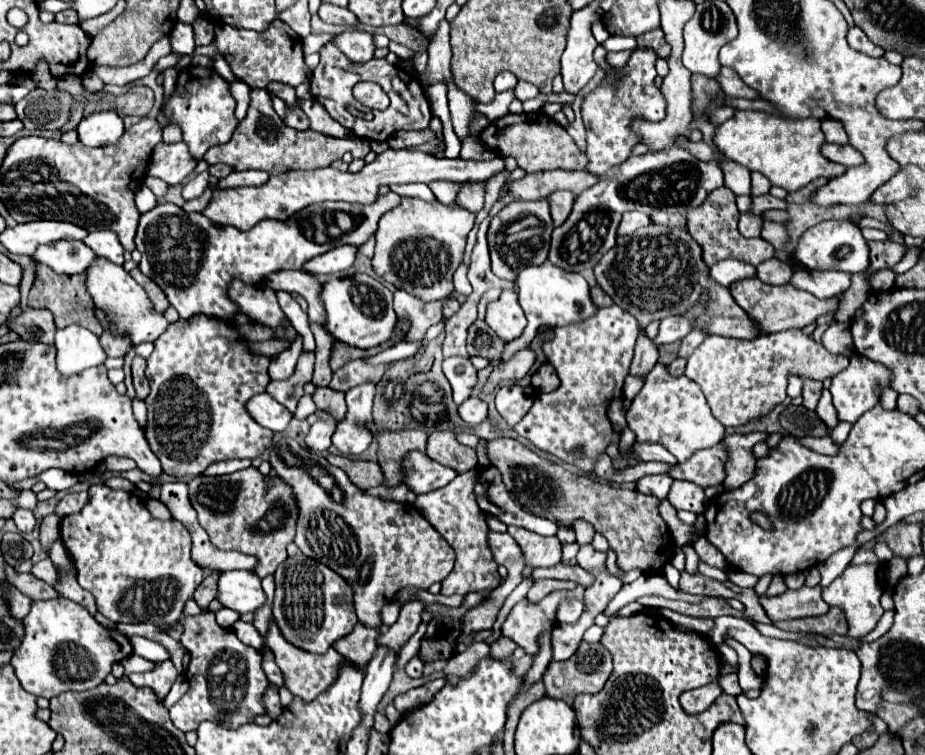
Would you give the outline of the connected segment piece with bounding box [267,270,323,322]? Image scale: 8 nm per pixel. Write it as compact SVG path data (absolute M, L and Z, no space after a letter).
M281 270L281 272L269 274L267 284L273 290L285 290L285 292L301 294L309 304L309 320L323 322L323 304L319 300L321 284L315 280L315 276L311 276L303 270Z

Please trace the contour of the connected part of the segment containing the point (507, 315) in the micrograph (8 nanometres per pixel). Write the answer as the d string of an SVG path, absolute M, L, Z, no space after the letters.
M503 290L495 302L487 304L485 322L505 342L519 338L527 326L527 318L523 318L523 310L517 302L517 292L515 290Z

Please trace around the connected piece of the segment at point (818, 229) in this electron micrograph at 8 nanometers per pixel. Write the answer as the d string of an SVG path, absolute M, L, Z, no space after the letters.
M829 220L817 226L811 226L799 240L797 252L793 258L801 262L807 270L839 270L847 274L865 272L869 266L869 246L867 240L861 236L859 226L847 220Z

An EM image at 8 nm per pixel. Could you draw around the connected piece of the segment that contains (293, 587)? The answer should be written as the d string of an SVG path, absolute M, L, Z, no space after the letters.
M297 554L281 562L279 570L275 570L273 618L287 642L293 642L293 646L315 654L325 654L357 624L357 614L353 608L353 590L347 582L343 582L339 574L335 574L325 564Z

